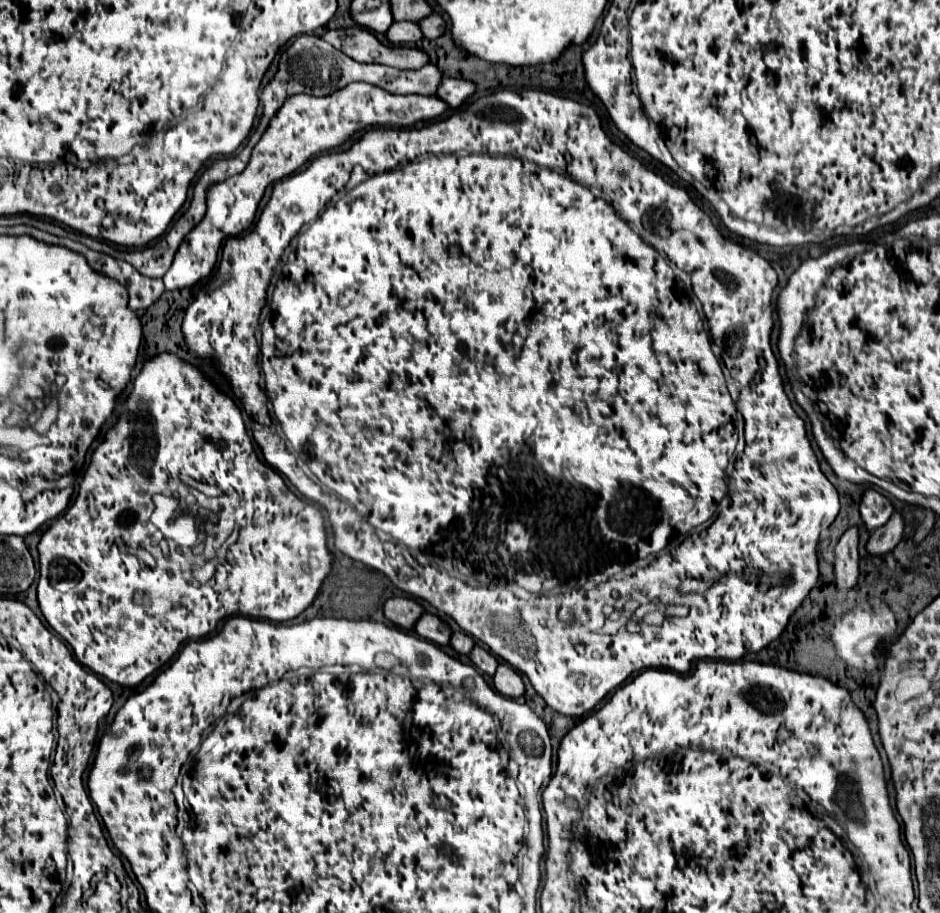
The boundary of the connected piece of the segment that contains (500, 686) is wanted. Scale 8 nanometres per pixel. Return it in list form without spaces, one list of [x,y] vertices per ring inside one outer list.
[[[504,662],[498,666],[498,670],[494,674],[494,686],[500,694],[504,694],[508,698],[520,698],[526,692],[522,676],[512,666],[508,666]]]

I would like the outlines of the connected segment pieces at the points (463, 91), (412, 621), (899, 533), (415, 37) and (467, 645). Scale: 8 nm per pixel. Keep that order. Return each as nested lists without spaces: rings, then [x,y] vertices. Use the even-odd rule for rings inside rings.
[[[444,78],[440,88],[438,88],[438,98],[442,98],[444,102],[448,102],[452,108],[460,108],[474,92],[476,92],[476,84],[470,80],[456,80],[456,78]]]
[[[398,596],[398,598],[390,598],[384,604],[384,616],[404,630],[412,630],[416,626],[416,618],[420,618],[422,614],[424,608],[412,598]]]
[[[894,512],[884,526],[872,532],[866,548],[870,554],[886,554],[902,540],[902,536],[904,536],[904,516],[900,512]]]
[[[394,22],[392,28],[386,32],[386,38],[392,44],[412,44],[424,40],[418,22]]]
[[[454,632],[452,634],[452,640],[450,640],[450,646],[458,652],[458,654],[470,654],[472,648],[474,648],[474,638],[470,638],[466,632]]]

